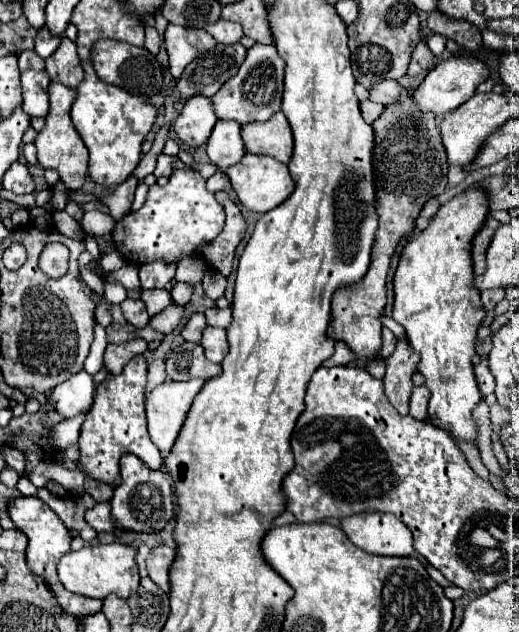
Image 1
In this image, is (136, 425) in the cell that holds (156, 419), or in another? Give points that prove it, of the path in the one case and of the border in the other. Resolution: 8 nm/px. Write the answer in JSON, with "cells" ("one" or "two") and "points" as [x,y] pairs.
{"cells":"two","points":[[146,393],[148,433],[153,444],[161,451],[164,459]]}

